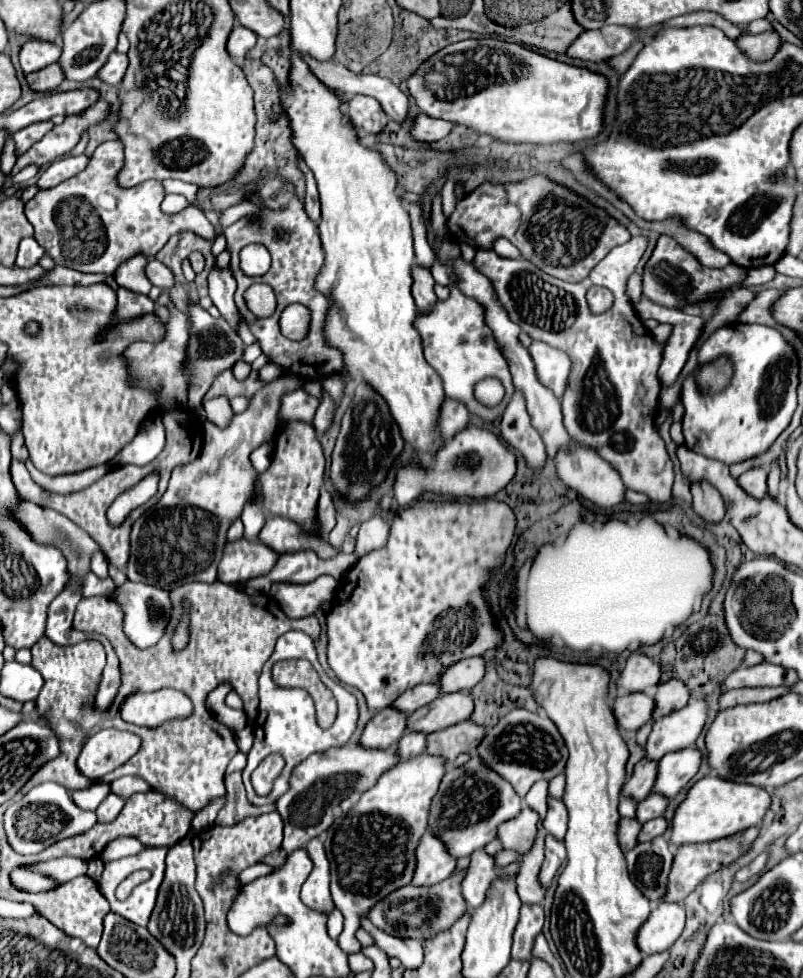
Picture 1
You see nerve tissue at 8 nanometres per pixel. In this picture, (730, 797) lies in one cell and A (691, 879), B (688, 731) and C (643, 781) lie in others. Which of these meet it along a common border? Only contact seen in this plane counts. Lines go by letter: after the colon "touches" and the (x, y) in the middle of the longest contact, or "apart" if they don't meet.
A: touches (717, 839)
B: apart
C: apart

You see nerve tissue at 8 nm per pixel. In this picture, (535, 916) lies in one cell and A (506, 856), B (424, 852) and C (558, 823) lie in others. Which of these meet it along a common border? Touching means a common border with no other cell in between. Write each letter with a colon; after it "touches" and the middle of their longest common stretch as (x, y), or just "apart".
A: apart
B: apart
C: apart

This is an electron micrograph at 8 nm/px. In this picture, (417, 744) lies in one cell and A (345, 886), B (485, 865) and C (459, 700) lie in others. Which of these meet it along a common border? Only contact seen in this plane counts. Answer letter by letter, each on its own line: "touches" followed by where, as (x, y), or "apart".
A: touches (410, 757)
B: apart
C: touches (418, 732)

